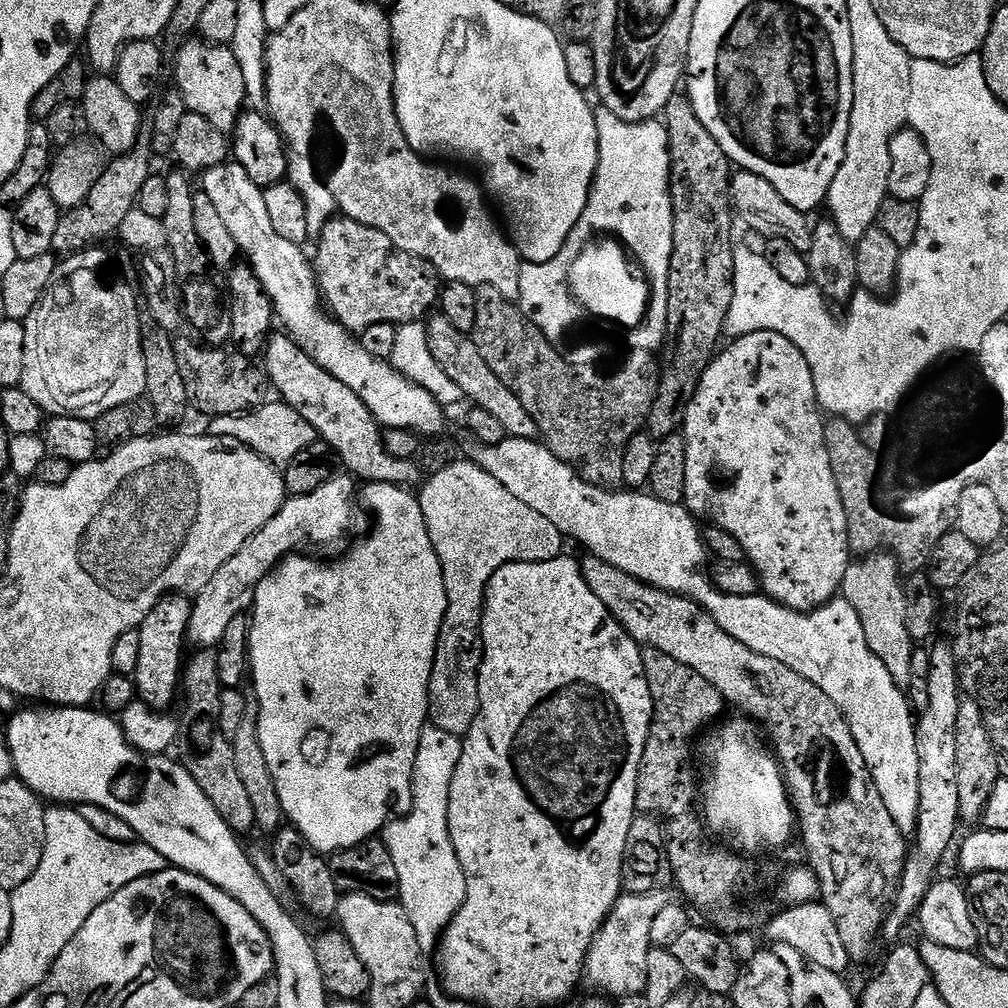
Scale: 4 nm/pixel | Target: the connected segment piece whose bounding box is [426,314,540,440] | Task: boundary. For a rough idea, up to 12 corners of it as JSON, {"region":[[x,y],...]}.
{"region":[[429,315],[430,354],[505,437],[539,437],[518,394],[471,335]]}

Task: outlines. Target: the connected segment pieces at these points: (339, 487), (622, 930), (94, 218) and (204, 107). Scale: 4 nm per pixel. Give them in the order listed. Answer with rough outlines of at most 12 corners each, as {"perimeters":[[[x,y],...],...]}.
{"perimeters":[[[337,474],[278,514],[193,599],[187,641],[217,647],[311,534],[339,553],[360,514]],[[667,891],[624,894],[584,976],[612,998],[646,990],[650,922]],[[149,137],[109,159],[86,201],[61,215],[52,250],[115,235],[153,175]],[[199,38],[176,56],[175,91],[225,134],[246,108],[231,47]]]}

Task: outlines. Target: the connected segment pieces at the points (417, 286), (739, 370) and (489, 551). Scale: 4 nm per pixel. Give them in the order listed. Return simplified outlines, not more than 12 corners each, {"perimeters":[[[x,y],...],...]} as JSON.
{"perimeters":[[[340,214],[315,244],[323,303],[349,332],[437,307],[440,273]],[[737,336],[688,403],[684,504],[763,595],[840,592],[848,519],[814,376]],[[471,459],[418,499],[446,586],[431,727],[480,709],[482,614],[507,564],[566,538]]]}

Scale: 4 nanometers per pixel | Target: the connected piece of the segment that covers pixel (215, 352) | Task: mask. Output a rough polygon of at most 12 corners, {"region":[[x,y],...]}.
{"region":[[175,345],[188,403],[208,418],[265,403],[259,363],[235,347]]}

